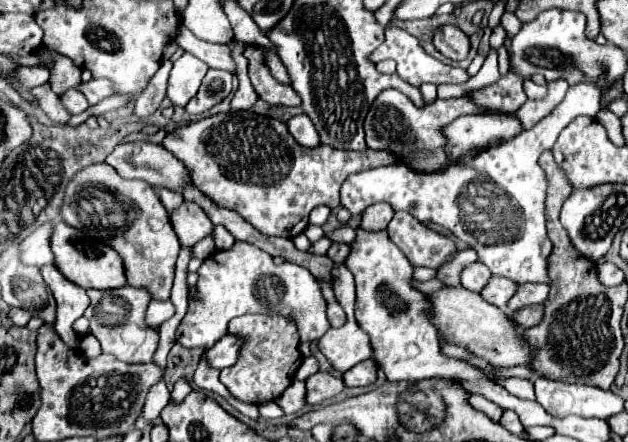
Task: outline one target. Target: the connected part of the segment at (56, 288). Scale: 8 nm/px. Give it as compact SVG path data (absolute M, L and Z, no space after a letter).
M44 264L42 276L56 298L56 332L70 348L80 350L80 339L73 331L72 325L90 304L86 290L78 284L72 284L64 274L60 274L56 264Z

